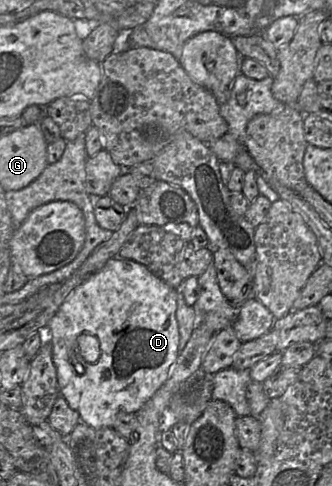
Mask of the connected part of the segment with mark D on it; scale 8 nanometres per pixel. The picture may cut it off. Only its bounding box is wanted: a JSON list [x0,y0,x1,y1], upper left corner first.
[44,257,179,429]

